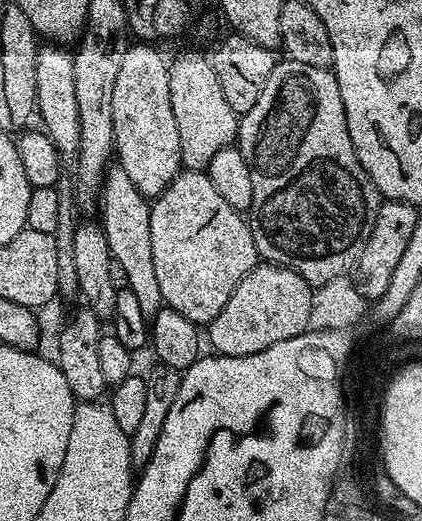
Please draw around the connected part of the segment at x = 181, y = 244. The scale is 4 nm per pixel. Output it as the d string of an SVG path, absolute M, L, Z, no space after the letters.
M182 171L177 174L177 178L152 202L150 229L152 258L164 304L191 319L198 327L208 326L215 315L227 307L227 299L231 299L235 287L239 287L242 279L259 264L248 220L219 196L219 191L215 191L205 171Z

